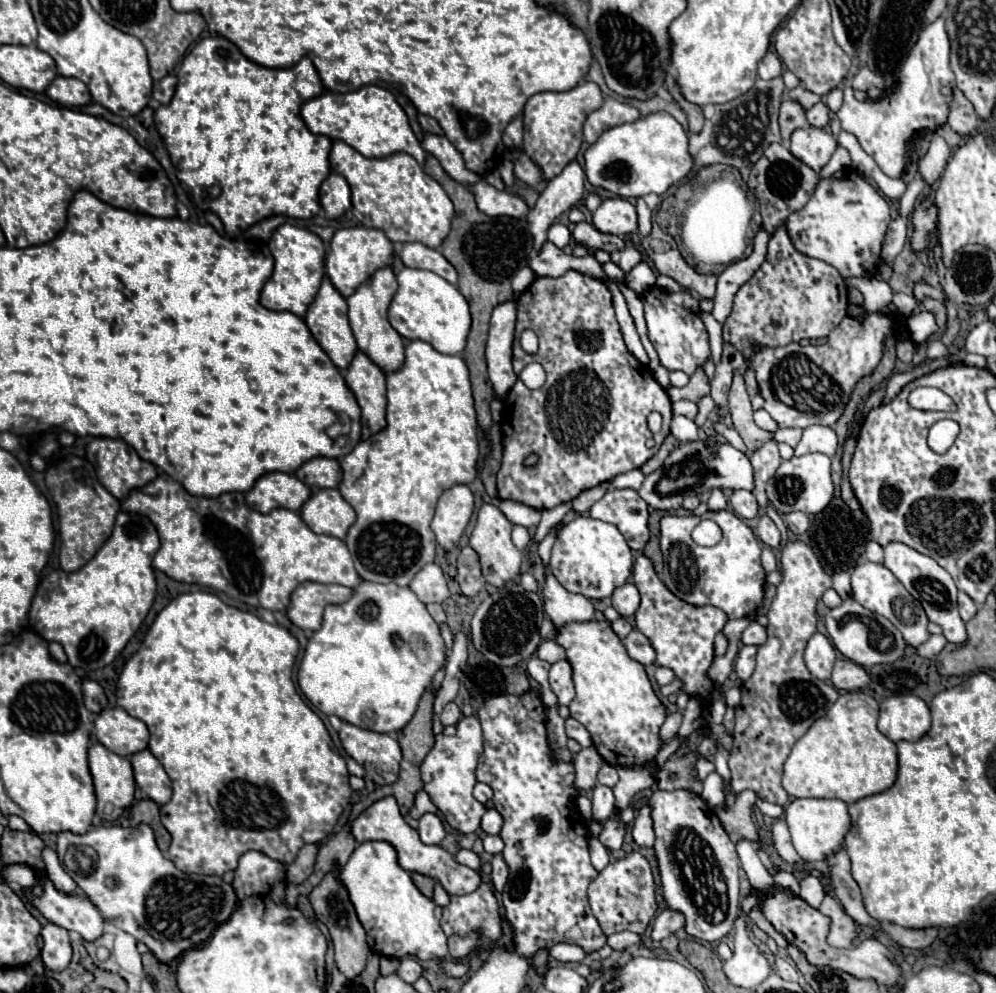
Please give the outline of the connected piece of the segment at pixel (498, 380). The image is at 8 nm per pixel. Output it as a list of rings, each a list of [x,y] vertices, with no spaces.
[[[503,303],[497,305],[491,315],[485,359],[489,369],[489,381],[493,383],[493,391],[497,397],[505,397],[517,381],[517,375],[511,367],[515,313],[515,303]]]

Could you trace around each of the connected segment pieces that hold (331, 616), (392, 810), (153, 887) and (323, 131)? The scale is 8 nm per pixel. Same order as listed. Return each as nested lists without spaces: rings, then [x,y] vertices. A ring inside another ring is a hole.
[[[361,581],[353,589],[349,601],[325,607],[323,625],[309,637],[309,643],[305,647],[305,655],[297,671],[297,683],[303,695],[321,713],[337,715],[351,725],[373,729],[377,733],[391,733],[403,729],[405,723],[413,717],[423,691],[431,685],[433,675],[443,667],[443,661],[445,645],[439,635],[437,623],[409,587],[399,587],[395,583],[383,585]],[[415,637],[423,639],[427,649],[413,649]]]
[[[383,797],[379,801],[375,801],[371,807],[367,807],[361,815],[357,815],[351,823],[351,833],[355,837],[357,843],[365,843],[365,841],[375,841],[375,839],[381,839],[381,841],[387,841],[391,843],[399,857],[403,857],[403,861],[399,861],[399,865],[413,873],[423,873],[423,875],[429,875],[433,877],[435,881],[439,881],[449,895],[463,895],[463,893],[473,893],[479,883],[481,883],[481,875],[479,871],[473,871],[465,865],[459,865],[453,861],[453,855],[449,855],[445,849],[441,849],[439,845],[425,845],[421,839],[419,839],[419,833],[407,825],[407,821],[403,819],[401,811],[399,811],[399,805],[397,805],[397,799],[395,797]]]
[[[111,825],[91,829],[85,835],[57,835],[57,853],[61,859],[71,845],[91,845],[99,855],[97,871],[85,877],[71,875],[75,883],[105,919],[113,921],[137,941],[143,941],[163,963],[177,959],[185,949],[205,941],[237,907],[233,887],[221,877],[183,875],[173,861],[163,857],[149,825],[139,825],[135,829]]]
[[[365,85],[349,93],[325,91],[319,97],[303,103],[301,117],[311,133],[325,135],[329,139],[341,139],[365,157],[387,157],[389,153],[405,151],[413,155],[419,165],[425,163],[427,153],[413,135],[405,111],[399,107],[393,93],[383,87]]]

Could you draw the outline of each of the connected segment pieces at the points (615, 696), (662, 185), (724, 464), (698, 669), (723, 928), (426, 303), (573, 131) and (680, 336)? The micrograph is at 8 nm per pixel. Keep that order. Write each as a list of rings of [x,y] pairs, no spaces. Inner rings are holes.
[[[609,621],[565,623],[557,629],[555,641],[565,649],[573,669],[575,699],[569,705],[571,717],[587,727],[601,757],[609,765],[647,765],[659,751],[659,727],[665,721],[665,707],[657,699],[645,669],[633,661]]]
[[[665,111],[607,129],[593,145],[587,147],[583,159],[587,181],[593,187],[605,189],[623,199],[639,199],[649,193],[663,195],[693,167],[693,159],[687,151],[687,133]]]
[[[707,435],[705,439],[697,439],[697,441],[687,441],[687,443],[679,441],[679,445],[665,459],[663,467],[659,467],[655,473],[645,477],[639,489],[639,495],[653,509],[669,511],[669,509],[679,509],[687,493],[695,497],[703,497],[705,493],[713,491],[713,487],[721,491],[725,489],[727,491],[737,491],[737,489],[753,491],[755,489],[753,481],[755,479],[753,479],[753,467],[751,467],[749,457],[729,443],[719,443],[715,435]],[[709,445],[717,445],[715,451],[711,451]]]
[[[643,555],[635,559],[633,583],[641,593],[641,605],[635,613],[635,625],[651,641],[657,653],[655,665],[669,667],[675,677],[681,679],[683,685],[679,693],[687,693],[689,697],[697,697],[701,701],[711,701],[711,691],[715,687],[709,677],[709,667],[715,659],[713,639],[725,627],[727,615],[717,607],[689,605],[677,595],[673,595],[657,577],[651,561]]]
[[[653,791],[649,797],[653,807],[653,829],[655,829],[655,855],[659,859],[661,883],[663,883],[663,897],[669,909],[679,909],[685,913],[687,925],[685,931],[691,937],[701,941],[717,943],[727,937],[733,929],[733,921],[739,913],[739,857],[735,845],[729,841],[729,835],[721,827],[717,815],[713,817],[713,809],[693,791]]]
[[[405,267],[399,275],[397,275],[397,283],[399,289],[389,305],[389,323],[391,327],[405,339],[413,341],[413,339],[421,339],[425,343],[429,343],[433,349],[437,349],[439,353],[445,355],[461,355],[467,343],[467,335],[471,329],[471,315],[469,315],[469,303],[465,301],[465,297],[459,293],[459,289],[455,285],[449,285],[443,277],[437,277],[431,271],[423,271],[423,269],[409,269]]]
[[[583,81],[569,91],[543,91],[529,97],[523,109],[523,151],[541,169],[543,181],[551,181],[553,177],[557,177],[565,169],[565,165],[575,159],[583,143],[581,125],[585,123],[585,113],[589,113],[589,109],[597,109],[601,101],[601,89],[593,81]]]
[[[653,287],[641,295],[645,305],[645,319],[649,329],[649,339],[659,355],[661,365],[667,371],[693,373],[697,365],[703,365],[709,357],[709,337],[701,321],[697,299],[691,293],[669,293],[661,287]]]

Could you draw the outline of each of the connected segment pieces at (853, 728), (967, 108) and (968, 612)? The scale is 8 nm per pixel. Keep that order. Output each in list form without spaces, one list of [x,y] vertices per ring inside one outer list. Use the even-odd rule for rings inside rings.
[[[863,691],[841,693],[835,705],[827,711],[825,717],[817,719],[811,729],[793,745],[783,771],[783,789],[791,797],[825,797],[825,799],[841,799],[845,803],[855,803],[867,795],[881,793],[889,789],[897,779],[897,749],[895,743],[889,741],[877,729],[879,703],[865,695]]]
[[[943,87],[941,93],[951,97],[951,101],[949,101],[949,117],[947,117],[949,127],[953,131],[957,131],[959,135],[975,133],[977,125],[979,125],[979,117],[975,113],[973,103],[957,87]]]
[[[959,591],[959,613],[961,613],[961,619],[963,619],[963,621],[973,619],[975,613],[977,613],[977,605],[975,605],[973,599],[971,599],[967,593],[963,593],[963,591]]]

